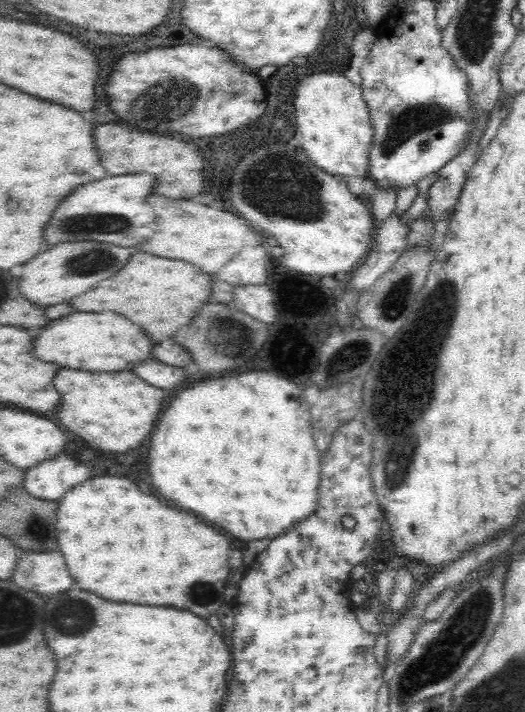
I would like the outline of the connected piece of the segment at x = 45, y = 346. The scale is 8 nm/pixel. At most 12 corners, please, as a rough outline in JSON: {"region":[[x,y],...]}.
{"region":[[68,314],[32,354],[70,370],[128,370],[150,340],[126,318]]}

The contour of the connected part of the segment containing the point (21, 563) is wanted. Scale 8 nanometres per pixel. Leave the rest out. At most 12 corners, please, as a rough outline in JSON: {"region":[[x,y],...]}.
{"region":[[58,550],[20,552],[11,574],[38,594],[68,590]]}

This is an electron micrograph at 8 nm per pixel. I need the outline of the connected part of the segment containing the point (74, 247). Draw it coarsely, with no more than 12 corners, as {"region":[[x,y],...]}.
{"region":[[60,244],[22,264],[18,292],[40,307],[116,274],[128,248]]}

